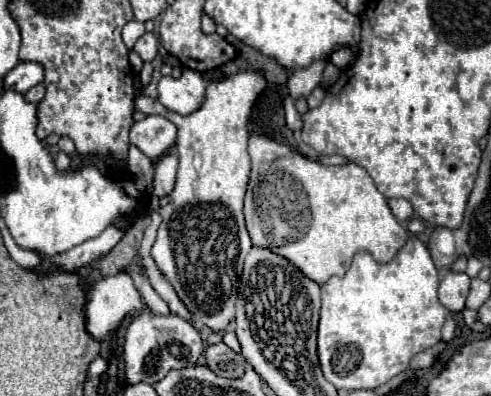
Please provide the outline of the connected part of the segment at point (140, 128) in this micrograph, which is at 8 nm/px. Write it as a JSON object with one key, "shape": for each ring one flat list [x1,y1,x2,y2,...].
{"shape":[[148,115,130,129,130,143,152,161,160,159,176,141,176,125,162,115]]}

